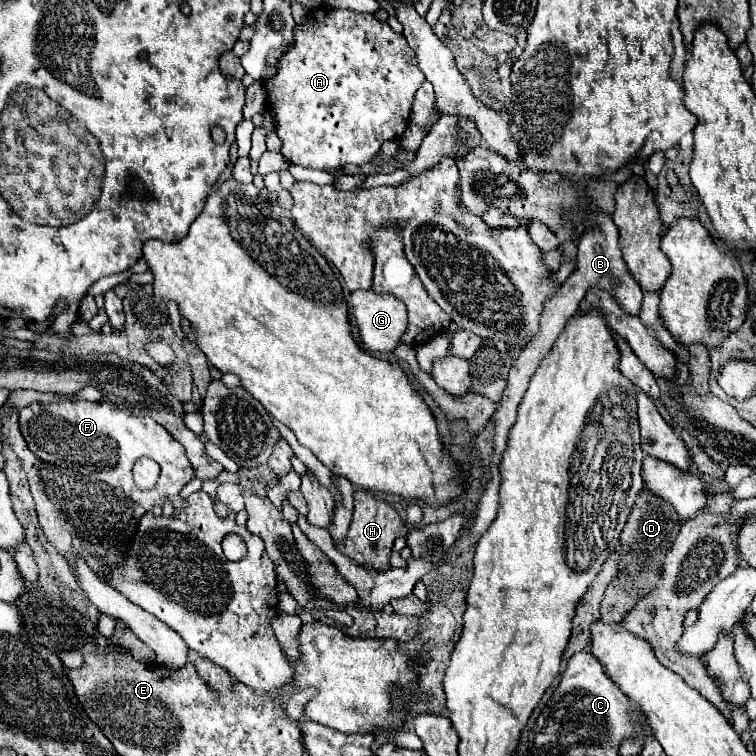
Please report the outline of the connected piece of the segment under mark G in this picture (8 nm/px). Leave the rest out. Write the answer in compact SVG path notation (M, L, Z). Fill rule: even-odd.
M368 289L368 291L354 291L350 295L350 307L358 327L362 349L370 353L390 353L400 343L400 335L406 331L408 323L406 307L402 301L398 301L388 293L374 293L372 289Z

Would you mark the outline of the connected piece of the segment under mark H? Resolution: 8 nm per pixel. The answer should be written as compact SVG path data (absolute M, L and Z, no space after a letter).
M356 491L354 493L354 517L352 517L352 523L350 523L350 531L346 535L346 541L336 543L336 547L362 567L386 571L386 569L390 569L388 557L390 557L390 551L392 551L394 539L406 537L406 535L408 535L406 523L400 519L400 515L388 503L376 499L372 493Z

